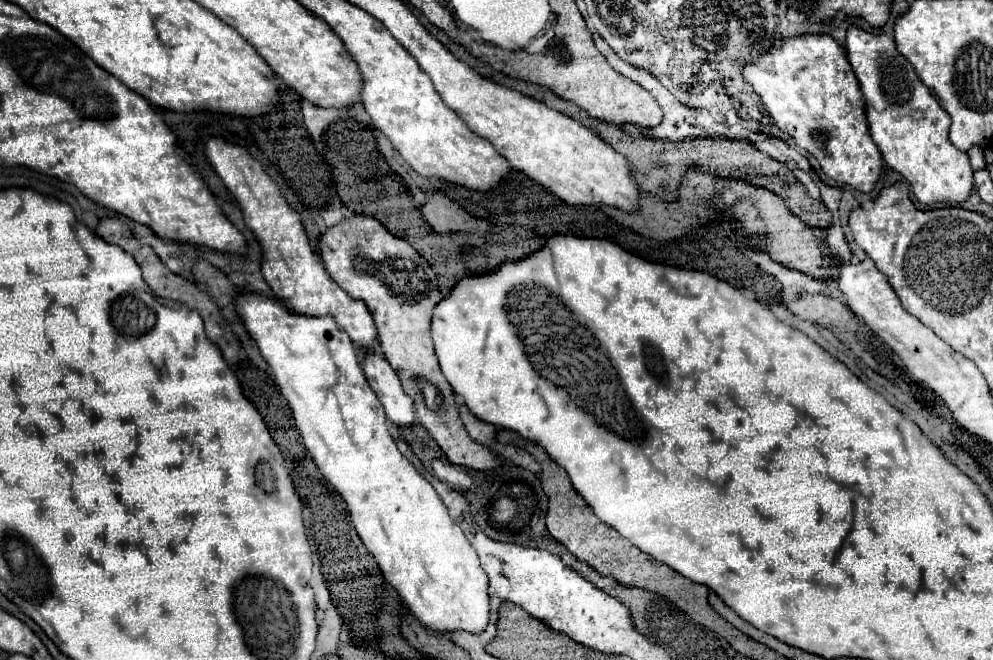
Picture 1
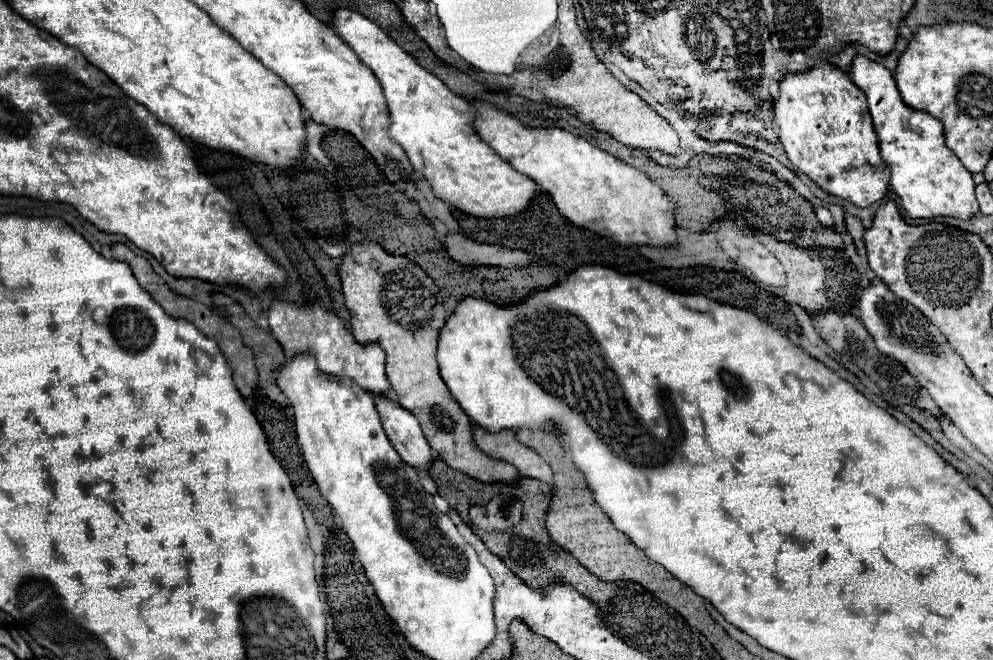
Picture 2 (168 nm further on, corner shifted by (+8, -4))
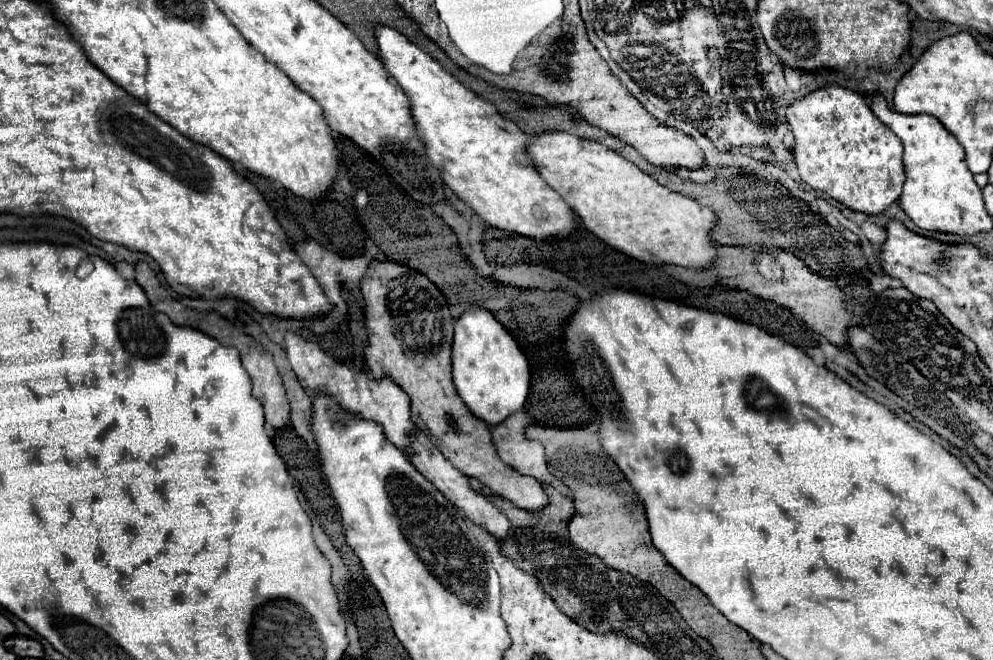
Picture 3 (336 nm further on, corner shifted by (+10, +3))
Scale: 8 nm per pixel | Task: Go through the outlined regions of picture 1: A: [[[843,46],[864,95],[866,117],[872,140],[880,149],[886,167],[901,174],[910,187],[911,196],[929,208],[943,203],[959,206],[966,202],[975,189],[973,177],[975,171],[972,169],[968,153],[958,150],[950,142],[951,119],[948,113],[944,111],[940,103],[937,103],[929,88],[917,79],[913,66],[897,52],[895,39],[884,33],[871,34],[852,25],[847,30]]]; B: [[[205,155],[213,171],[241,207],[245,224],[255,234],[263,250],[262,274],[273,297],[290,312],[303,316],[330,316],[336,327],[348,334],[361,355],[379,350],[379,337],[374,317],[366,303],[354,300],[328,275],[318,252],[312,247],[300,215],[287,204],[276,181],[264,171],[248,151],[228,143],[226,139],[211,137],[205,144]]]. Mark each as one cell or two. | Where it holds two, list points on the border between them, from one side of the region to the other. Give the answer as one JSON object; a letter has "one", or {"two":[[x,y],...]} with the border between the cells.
{"A":"one","B":"one"}

